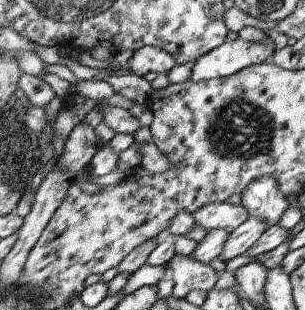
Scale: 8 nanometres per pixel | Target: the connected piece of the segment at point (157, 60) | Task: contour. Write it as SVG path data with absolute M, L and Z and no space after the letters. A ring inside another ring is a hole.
M143 46L133 52L129 60L129 71L144 77L147 73L167 74L175 65L176 60L169 52L155 46Z

